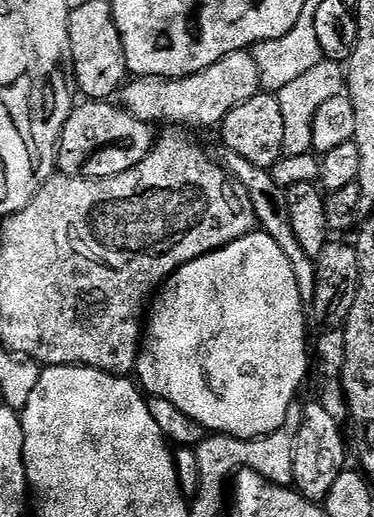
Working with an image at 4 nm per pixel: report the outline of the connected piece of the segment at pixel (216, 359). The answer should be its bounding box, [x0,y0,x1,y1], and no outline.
[135,230,310,440]

